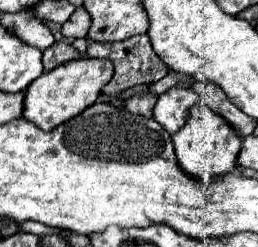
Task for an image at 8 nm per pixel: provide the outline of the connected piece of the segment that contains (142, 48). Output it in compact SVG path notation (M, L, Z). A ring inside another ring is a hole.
M137 34L137 36L131 36L131 38L121 40L121 42L89 42L85 56L105 58L105 60L113 62L115 74L109 80L109 84L105 84L101 88L101 94L105 94L105 96L117 96L117 94L121 94L121 92L125 92L133 86L153 84L169 72L167 64L163 64L163 60L159 60L159 56L155 56L155 52L151 48L151 42L147 40L147 34Z

